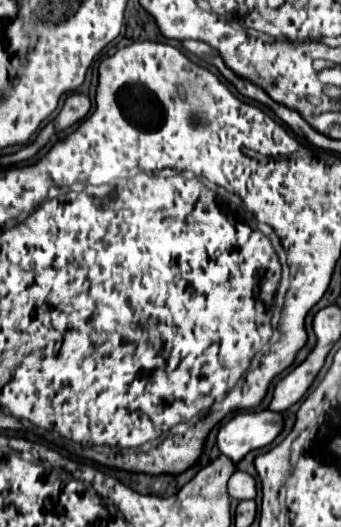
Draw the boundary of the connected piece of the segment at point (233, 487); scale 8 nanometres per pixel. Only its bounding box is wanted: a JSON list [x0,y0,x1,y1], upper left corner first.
[227,471,255,499]

